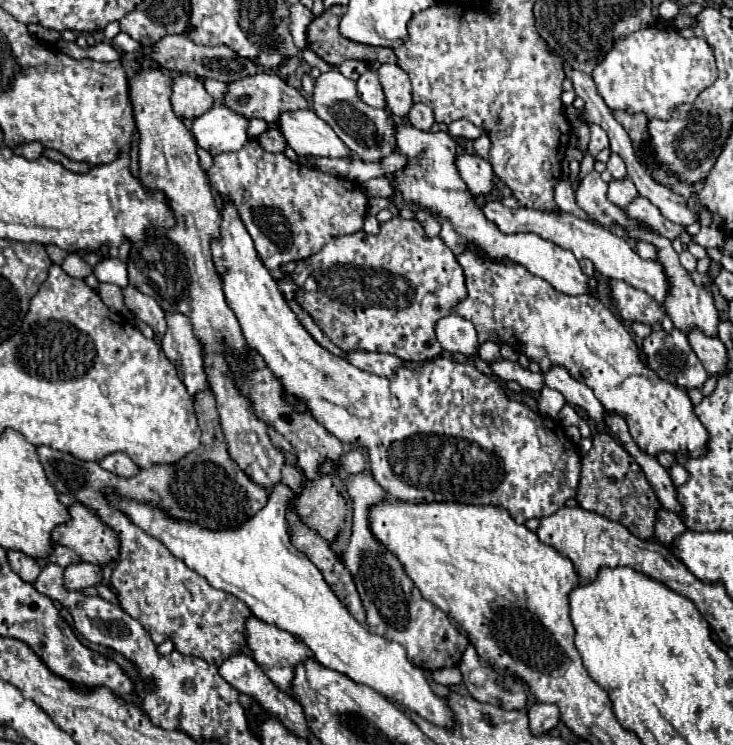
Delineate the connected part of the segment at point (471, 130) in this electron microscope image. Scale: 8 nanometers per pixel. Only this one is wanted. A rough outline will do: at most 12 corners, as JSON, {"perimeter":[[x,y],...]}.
{"perimeter":[[455,120],[449,126],[451,136],[479,138],[485,134],[469,120]]}

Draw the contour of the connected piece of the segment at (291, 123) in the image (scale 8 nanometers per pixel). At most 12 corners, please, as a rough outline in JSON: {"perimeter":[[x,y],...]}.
{"perimeter":[[313,110],[285,112],[281,134],[299,156],[357,158]]}

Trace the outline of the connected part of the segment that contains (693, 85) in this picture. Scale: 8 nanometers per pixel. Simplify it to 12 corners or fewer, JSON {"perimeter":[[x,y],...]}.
{"perimeter":[[629,34],[593,72],[611,110],[669,120],[715,82],[707,40]]}

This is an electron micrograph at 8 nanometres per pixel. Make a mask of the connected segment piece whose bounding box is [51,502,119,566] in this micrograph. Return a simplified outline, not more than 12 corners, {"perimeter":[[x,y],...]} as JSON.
{"perimeter":[[83,504],[55,526],[53,544],[83,562],[105,566],[119,556],[119,540]]}

